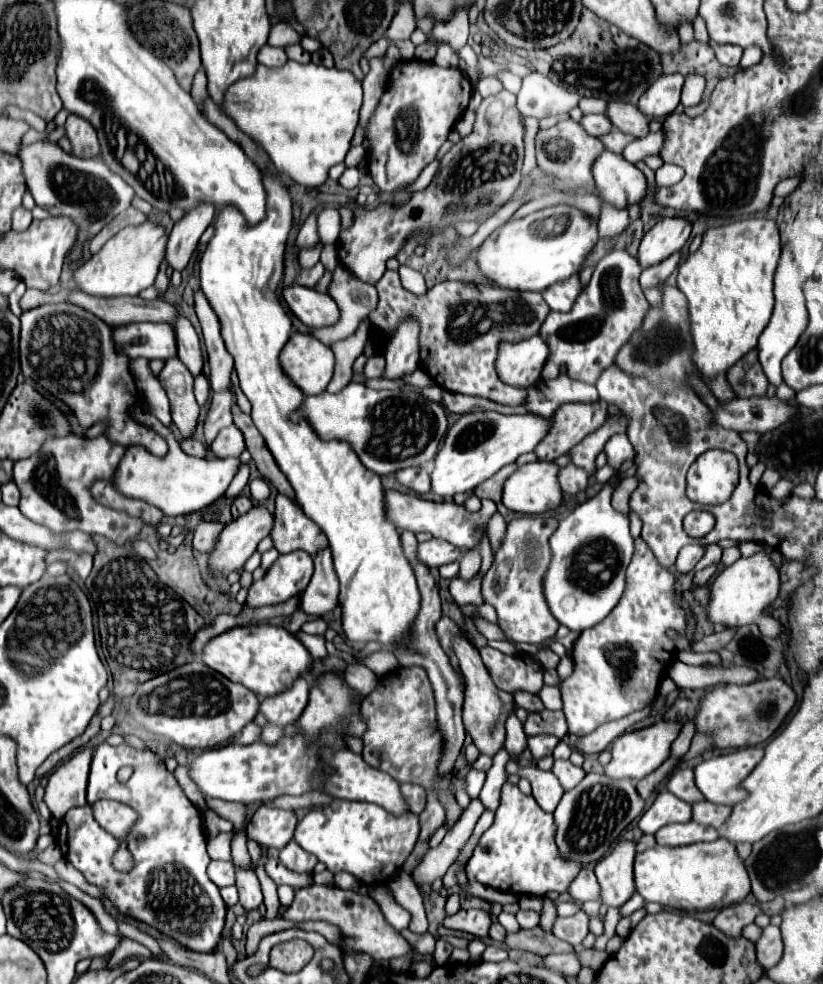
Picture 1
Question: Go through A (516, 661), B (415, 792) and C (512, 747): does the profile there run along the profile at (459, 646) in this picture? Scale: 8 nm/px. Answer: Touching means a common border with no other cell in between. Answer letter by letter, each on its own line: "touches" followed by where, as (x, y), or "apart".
A: touches (489, 674)
B: apart
C: touches (505, 727)

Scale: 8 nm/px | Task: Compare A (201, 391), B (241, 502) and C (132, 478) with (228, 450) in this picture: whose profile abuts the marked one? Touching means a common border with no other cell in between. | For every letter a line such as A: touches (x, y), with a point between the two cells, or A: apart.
A: apart
B: apart
C: touches (223, 457)

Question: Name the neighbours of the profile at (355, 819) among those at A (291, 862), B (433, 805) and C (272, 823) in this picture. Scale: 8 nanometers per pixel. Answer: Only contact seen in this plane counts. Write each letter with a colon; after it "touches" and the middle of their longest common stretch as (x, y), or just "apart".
A: touches (304, 849)
B: touches (419, 827)
C: touches (294, 830)

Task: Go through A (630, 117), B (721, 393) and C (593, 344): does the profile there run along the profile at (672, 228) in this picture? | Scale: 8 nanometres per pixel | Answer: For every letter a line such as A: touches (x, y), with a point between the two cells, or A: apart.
A: apart
B: apart
C: touches (638, 262)

